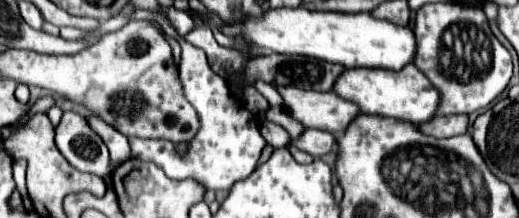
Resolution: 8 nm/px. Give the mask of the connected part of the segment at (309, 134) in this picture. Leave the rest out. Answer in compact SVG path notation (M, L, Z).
M307 128L297 142L291 140L291 144L309 152L311 156L317 156L317 158L321 158L337 148L337 140L333 134L323 132L323 130L311 130L311 128Z

